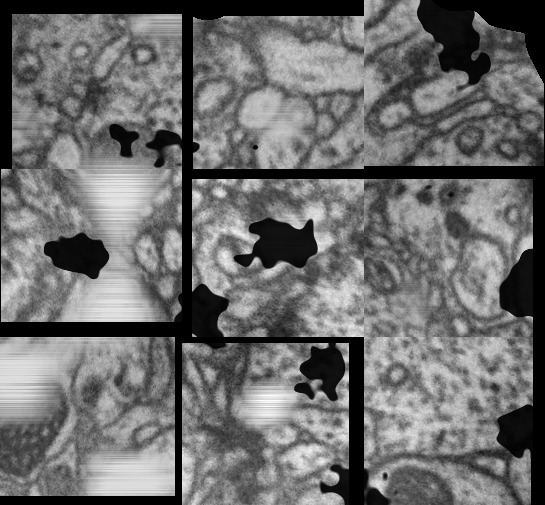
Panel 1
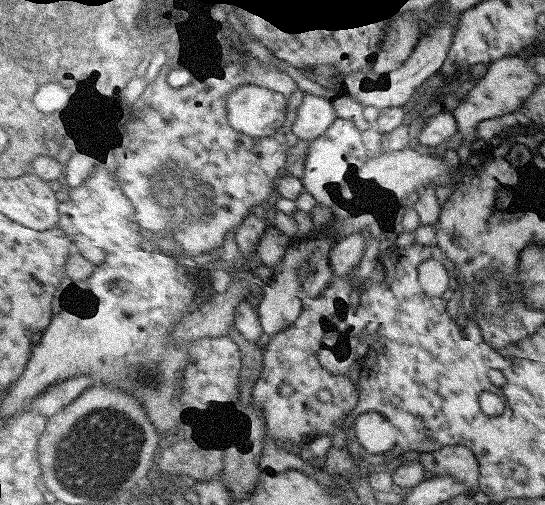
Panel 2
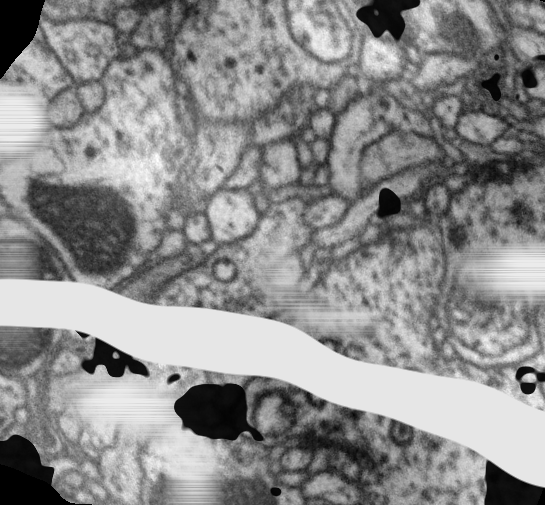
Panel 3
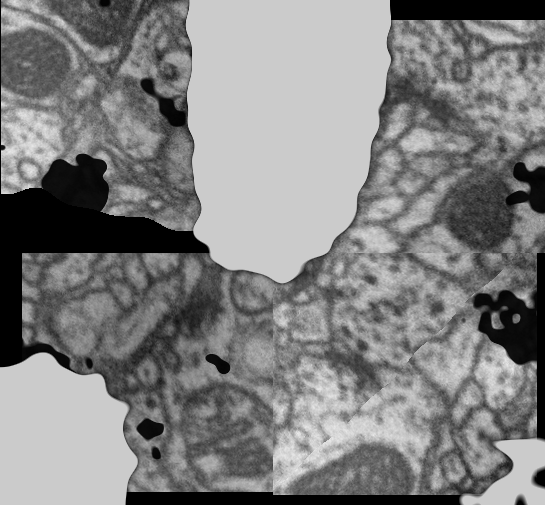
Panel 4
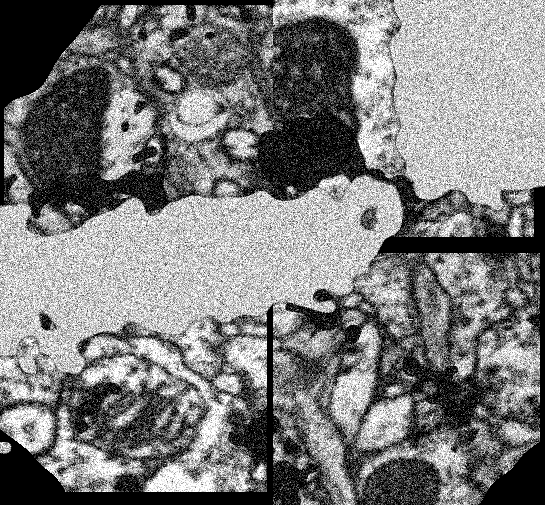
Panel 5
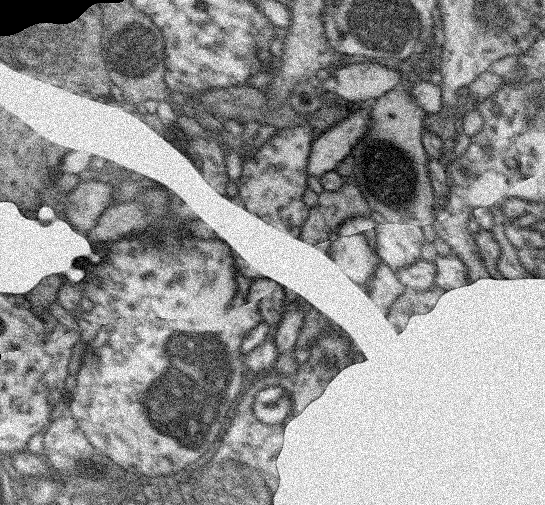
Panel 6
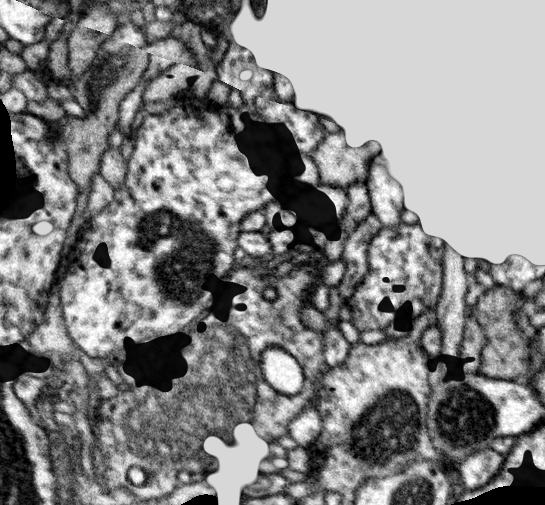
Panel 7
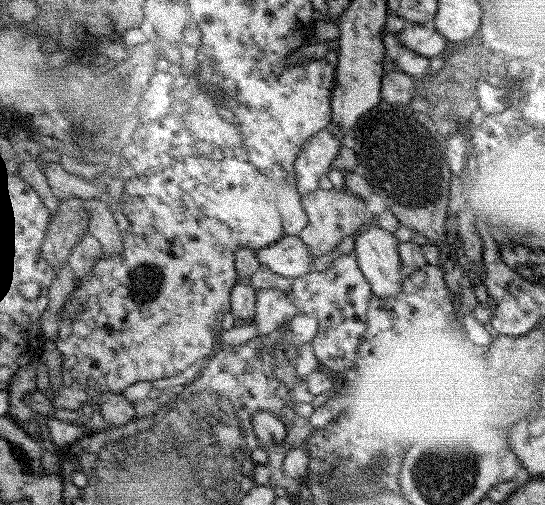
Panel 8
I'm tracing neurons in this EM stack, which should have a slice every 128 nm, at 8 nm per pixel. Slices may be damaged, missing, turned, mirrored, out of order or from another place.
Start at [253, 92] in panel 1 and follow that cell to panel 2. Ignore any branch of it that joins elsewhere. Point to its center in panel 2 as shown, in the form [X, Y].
[316, 115]

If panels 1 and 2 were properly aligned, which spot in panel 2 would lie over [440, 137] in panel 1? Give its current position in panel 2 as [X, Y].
[487, 157]

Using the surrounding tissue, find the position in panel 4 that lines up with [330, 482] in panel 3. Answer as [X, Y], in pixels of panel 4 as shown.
[410, 141]

